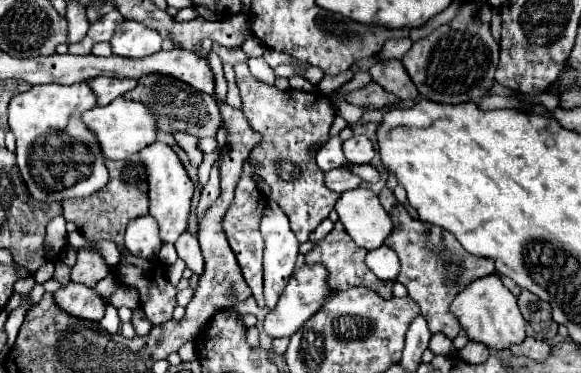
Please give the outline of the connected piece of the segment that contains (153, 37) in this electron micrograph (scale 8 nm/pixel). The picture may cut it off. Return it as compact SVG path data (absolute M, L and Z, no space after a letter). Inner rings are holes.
M122 21L110 39L112 53L118 57L148 57L158 53L160 45L160 33L138 21Z

